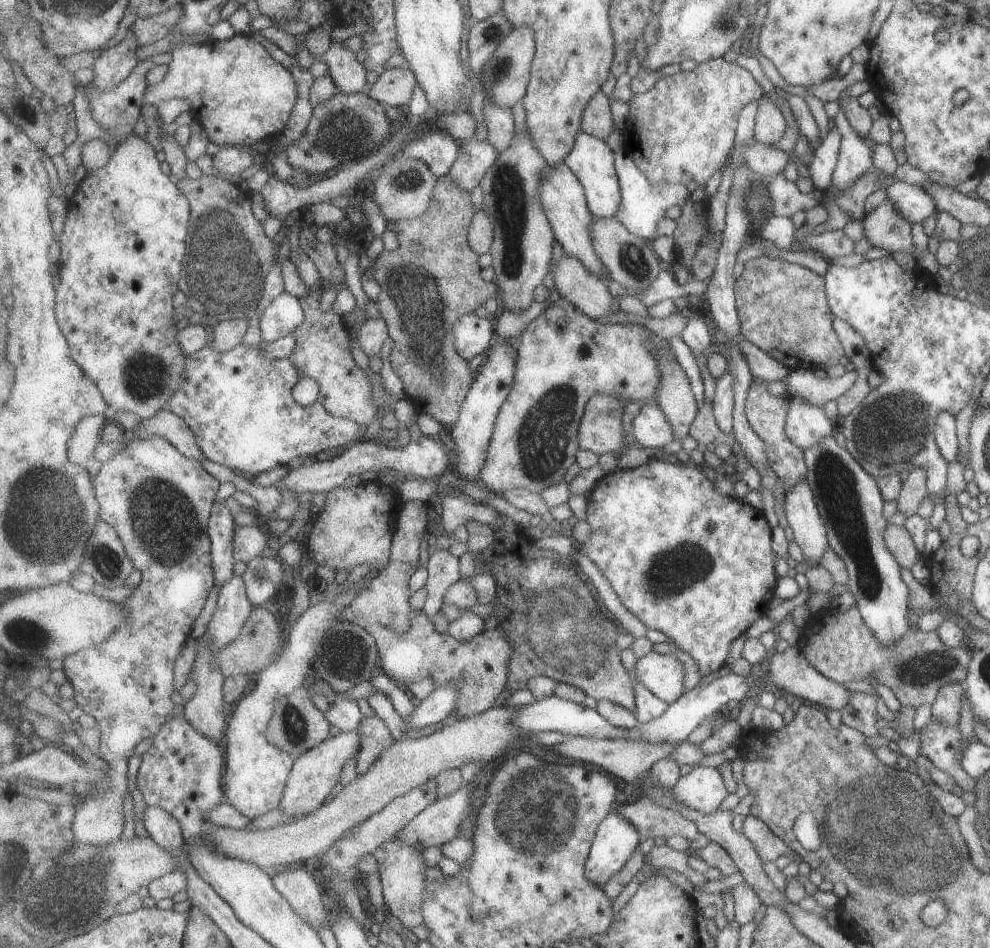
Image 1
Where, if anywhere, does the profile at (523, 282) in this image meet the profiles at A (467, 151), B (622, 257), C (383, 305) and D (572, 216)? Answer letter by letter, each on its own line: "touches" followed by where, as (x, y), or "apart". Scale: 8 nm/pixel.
A: touches (487, 170)
B: apart
C: touches (498, 289)
D: touches (542, 206)

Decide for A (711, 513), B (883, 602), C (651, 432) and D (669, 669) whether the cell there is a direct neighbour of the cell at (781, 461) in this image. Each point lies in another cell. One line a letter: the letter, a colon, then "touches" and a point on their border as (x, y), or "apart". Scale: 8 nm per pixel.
A: apart
B: touches (806, 464)
C: apart
D: apart

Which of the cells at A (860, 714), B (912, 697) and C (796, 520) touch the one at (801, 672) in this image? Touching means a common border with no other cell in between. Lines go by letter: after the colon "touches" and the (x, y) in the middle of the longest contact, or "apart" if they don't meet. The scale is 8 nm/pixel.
A: touches (848, 701)
B: touches (816, 669)
C: apart

